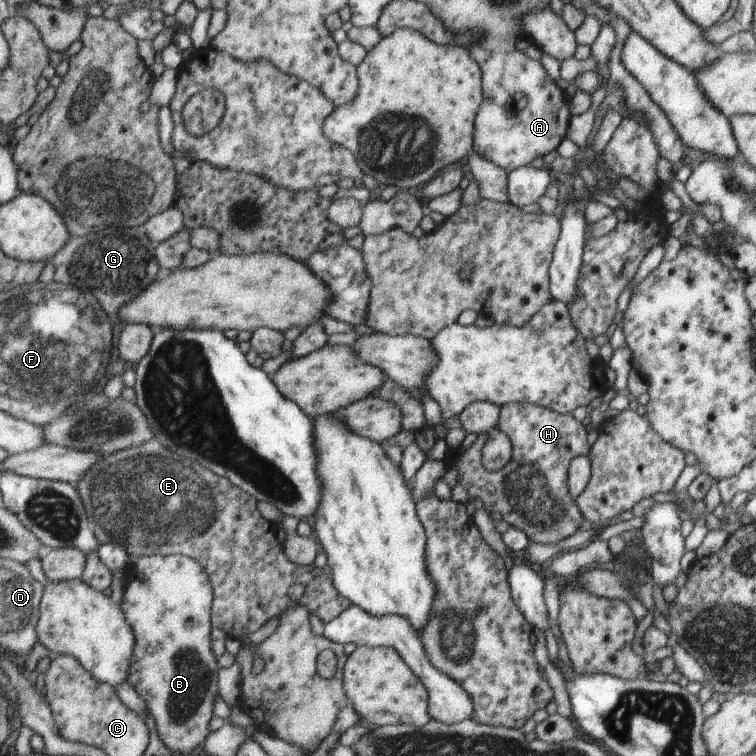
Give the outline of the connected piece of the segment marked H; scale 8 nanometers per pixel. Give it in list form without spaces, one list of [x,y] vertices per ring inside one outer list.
[[[509,403],[500,407],[502,410],[499,415],[499,428],[496,430],[509,440],[512,448],[510,461],[499,470],[487,470],[482,461],[482,452],[483,445],[488,443],[488,436],[478,435],[477,442],[458,460],[458,481],[466,488],[469,499],[479,498],[487,512],[499,512],[507,524],[524,532],[529,542],[557,544],[559,540],[571,536],[579,528],[579,524],[584,522],[584,518],[579,514],[578,505],[573,504],[573,500],[569,498],[566,472],[569,461],[574,456],[589,454],[587,434],[583,426],[571,418],[571,413],[559,414],[529,403]]]

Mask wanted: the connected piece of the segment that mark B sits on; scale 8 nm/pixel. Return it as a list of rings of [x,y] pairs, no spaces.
[[[167,553],[167,554],[152,554],[151,556],[139,557],[132,560],[133,570],[129,574],[129,584],[125,590],[123,590],[123,596],[121,600],[121,608],[126,614],[126,619],[130,622],[131,628],[134,630],[137,636],[137,648],[134,650],[134,660],[130,666],[130,675],[128,681],[131,686],[136,688],[144,701],[147,702],[147,706],[150,709],[150,714],[156,723],[157,732],[162,743],[165,743],[167,748],[172,751],[188,755],[193,749],[201,747],[203,738],[207,736],[209,732],[209,720],[211,720],[211,710],[213,710],[213,700],[217,696],[217,662],[216,658],[213,658],[211,654],[211,640],[209,640],[209,608],[211,608],[211,586],[209,586],[209,580],[205,576],[205,572],[199,568],[200,561],[197,558],[187,556],[182,553]]]

